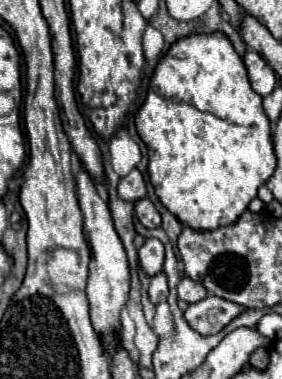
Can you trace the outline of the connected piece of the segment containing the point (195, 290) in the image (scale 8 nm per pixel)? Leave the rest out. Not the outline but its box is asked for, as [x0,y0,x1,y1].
[177,276,207,304]

